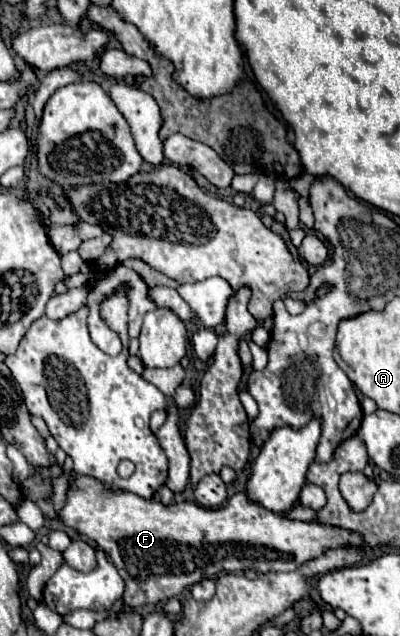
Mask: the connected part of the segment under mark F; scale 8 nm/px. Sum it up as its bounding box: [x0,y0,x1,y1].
[57,474,363,608]

